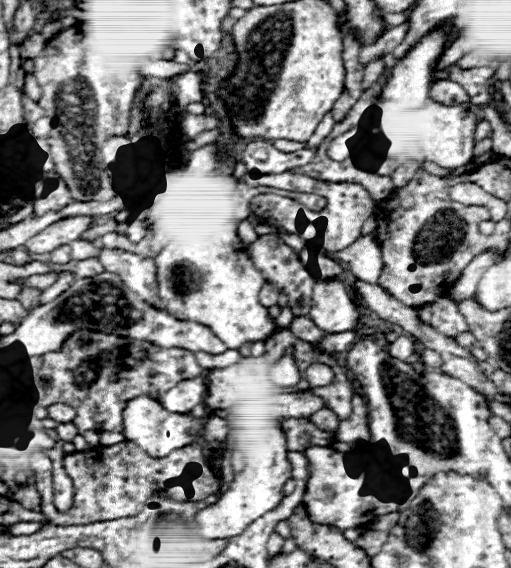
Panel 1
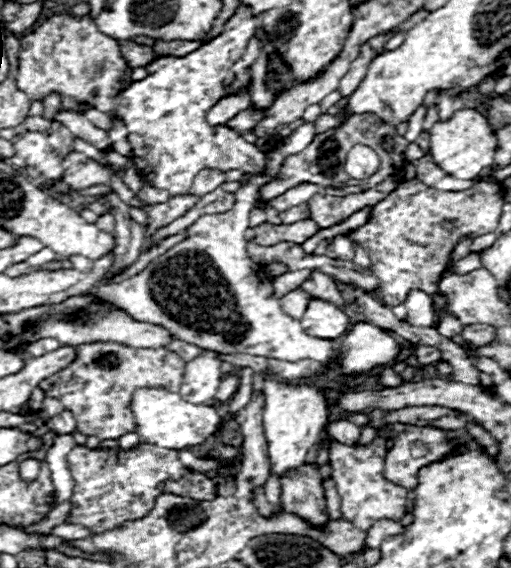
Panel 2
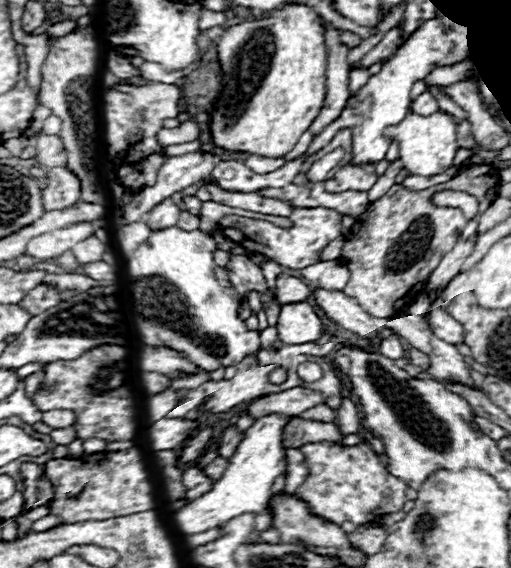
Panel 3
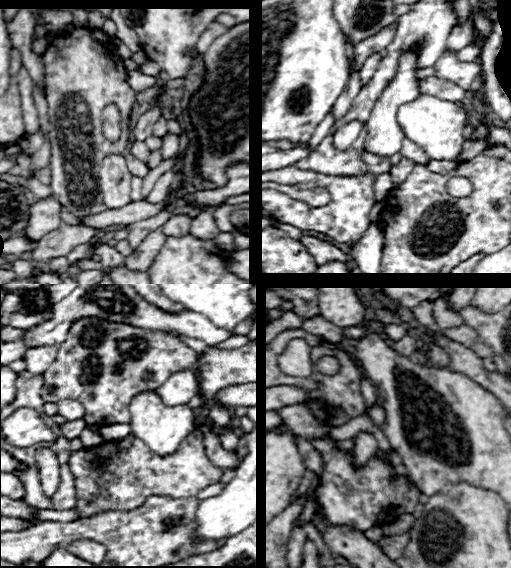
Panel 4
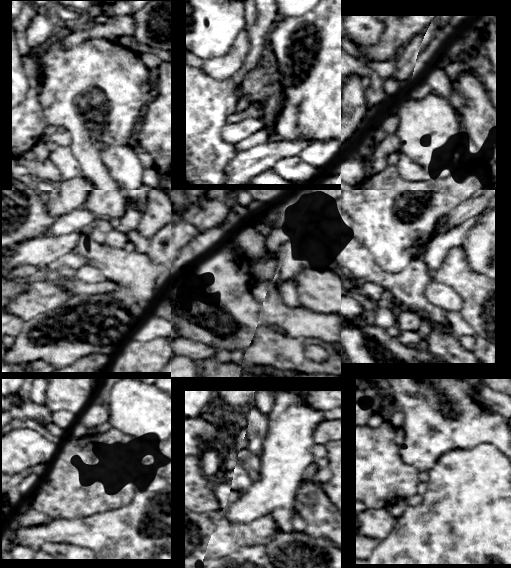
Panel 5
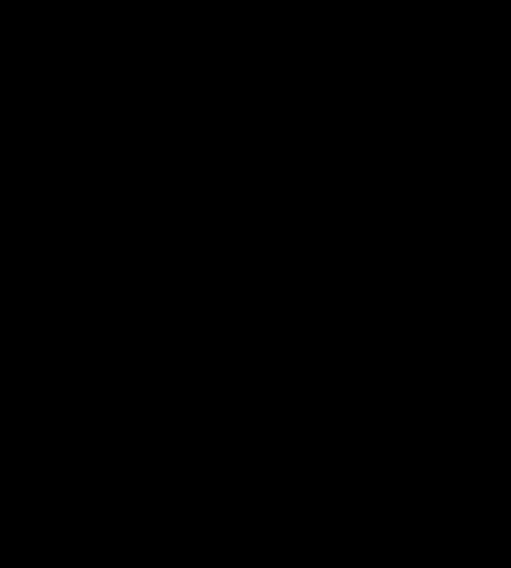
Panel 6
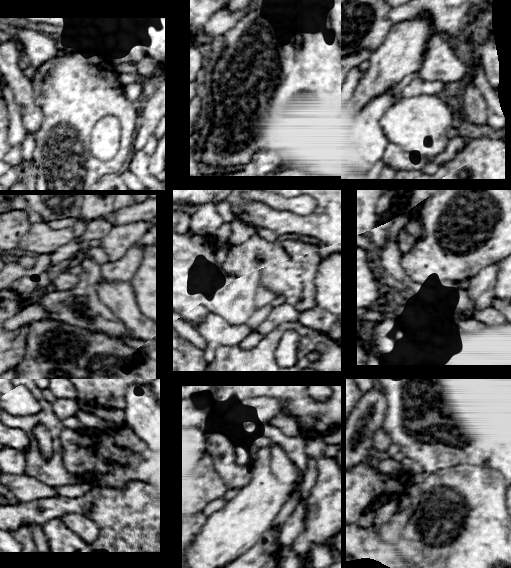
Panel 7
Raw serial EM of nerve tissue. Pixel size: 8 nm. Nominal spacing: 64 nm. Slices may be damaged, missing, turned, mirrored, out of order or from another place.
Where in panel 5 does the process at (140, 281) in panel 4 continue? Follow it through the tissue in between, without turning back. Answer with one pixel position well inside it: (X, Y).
(136, 273)

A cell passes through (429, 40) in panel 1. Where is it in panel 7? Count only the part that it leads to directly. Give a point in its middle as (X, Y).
(366, 144)

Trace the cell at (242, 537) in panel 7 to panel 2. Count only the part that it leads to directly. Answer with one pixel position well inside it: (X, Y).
(295, 418)

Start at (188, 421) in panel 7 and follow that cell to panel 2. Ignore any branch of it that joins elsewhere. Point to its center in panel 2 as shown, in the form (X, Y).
(202, 378)

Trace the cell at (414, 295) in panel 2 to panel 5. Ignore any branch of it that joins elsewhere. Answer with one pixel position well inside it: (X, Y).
(385, 318)

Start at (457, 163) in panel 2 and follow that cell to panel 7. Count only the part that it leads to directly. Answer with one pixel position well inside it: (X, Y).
(421, 124)

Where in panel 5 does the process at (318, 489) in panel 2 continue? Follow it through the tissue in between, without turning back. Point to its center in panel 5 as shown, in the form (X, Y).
(323, 520)

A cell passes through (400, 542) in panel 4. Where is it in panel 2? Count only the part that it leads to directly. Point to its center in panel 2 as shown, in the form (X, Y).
(182, 536)

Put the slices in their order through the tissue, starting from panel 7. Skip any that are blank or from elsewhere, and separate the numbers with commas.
7, 4, 1, 3, 5, 2

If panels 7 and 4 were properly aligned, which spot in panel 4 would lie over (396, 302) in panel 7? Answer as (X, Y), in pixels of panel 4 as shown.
(378, 320)

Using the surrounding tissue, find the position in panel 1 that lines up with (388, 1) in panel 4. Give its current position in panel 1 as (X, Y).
(390, 10)

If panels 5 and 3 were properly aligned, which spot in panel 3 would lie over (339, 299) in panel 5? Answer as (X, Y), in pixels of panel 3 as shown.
(311, 331)

